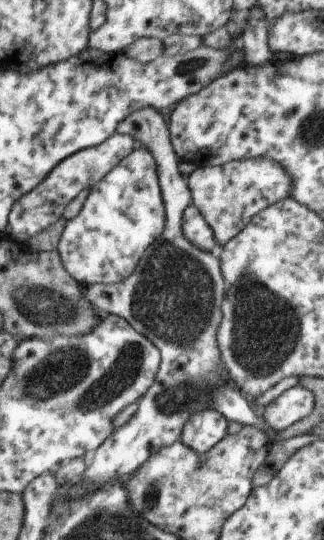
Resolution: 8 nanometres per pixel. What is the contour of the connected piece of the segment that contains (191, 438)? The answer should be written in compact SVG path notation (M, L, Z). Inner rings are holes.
M212 408L202 409L191 414L181 432L181 441L202 454L218 444L227 434L227 418Z

